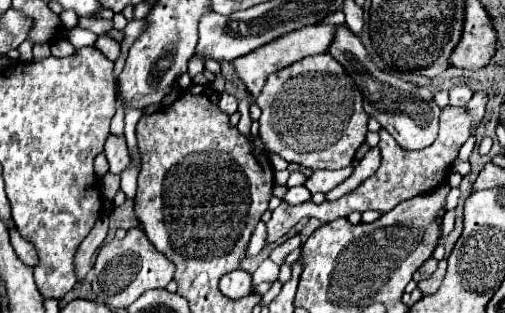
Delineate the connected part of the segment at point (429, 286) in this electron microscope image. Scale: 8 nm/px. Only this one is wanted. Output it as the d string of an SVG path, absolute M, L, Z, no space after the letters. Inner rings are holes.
M443 258L443 260L439 260L439 268L437 268L427 280L423 280L423 282L417 284L419 290L423 292L423 296L437 290L437 286L441 284L441 280L443 280L443 276L445 276L445 268L447 268L447 262L445 262L445 258Z

